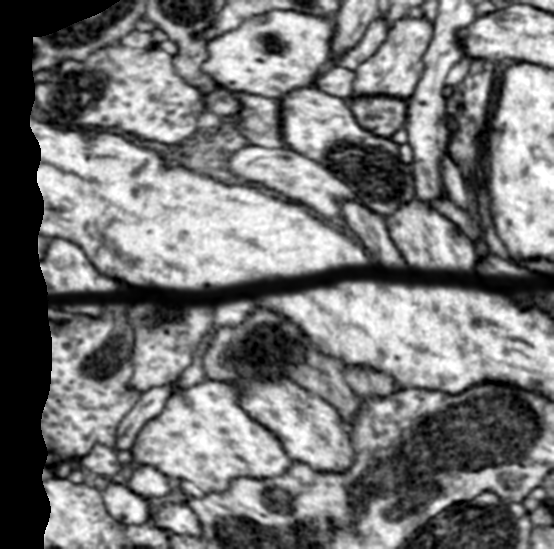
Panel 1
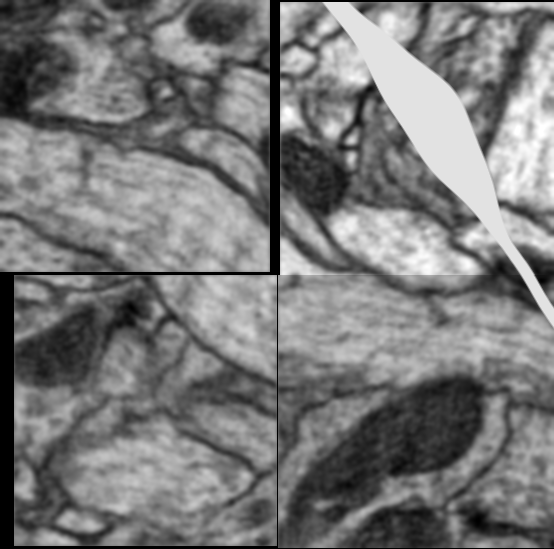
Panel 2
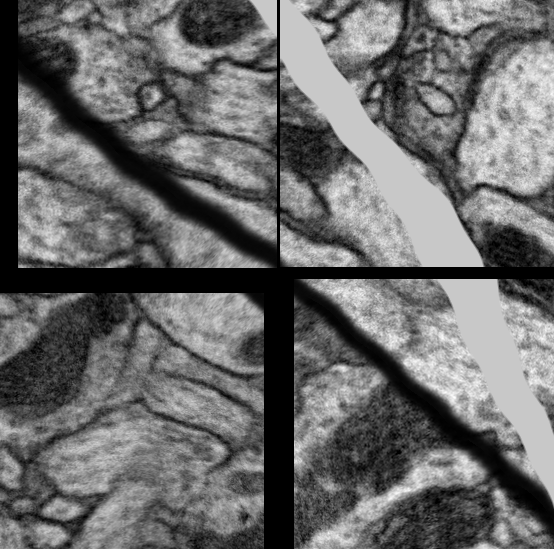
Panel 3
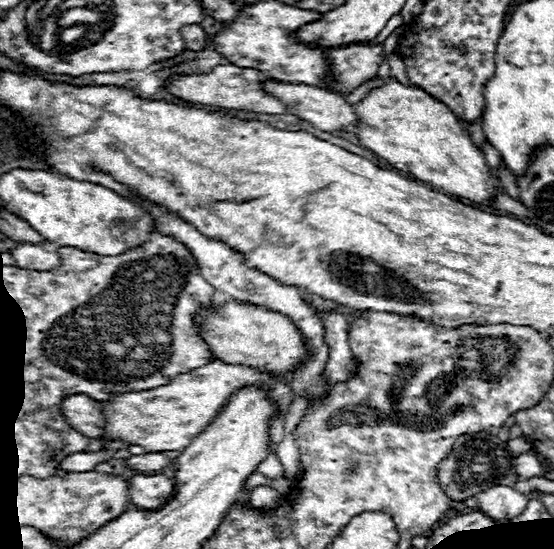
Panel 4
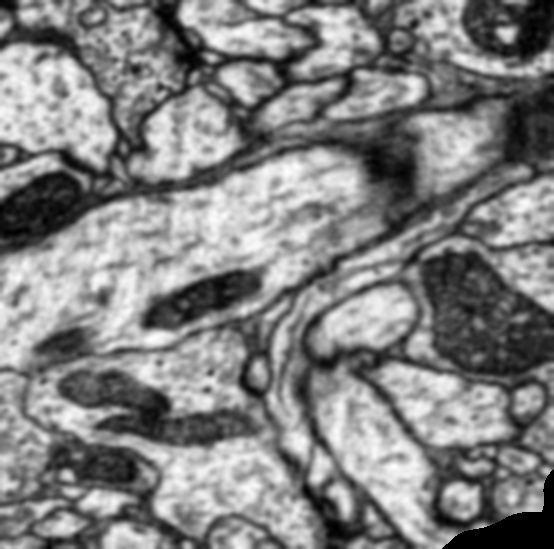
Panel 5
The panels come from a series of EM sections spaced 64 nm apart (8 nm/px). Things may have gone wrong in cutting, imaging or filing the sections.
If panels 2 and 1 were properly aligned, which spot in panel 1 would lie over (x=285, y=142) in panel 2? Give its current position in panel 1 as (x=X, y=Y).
(x=338, y=145)

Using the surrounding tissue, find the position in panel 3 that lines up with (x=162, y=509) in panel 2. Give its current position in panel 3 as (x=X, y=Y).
(x=143, y=480)

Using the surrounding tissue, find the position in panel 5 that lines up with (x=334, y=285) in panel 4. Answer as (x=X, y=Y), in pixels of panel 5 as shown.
(x=261, y=298)

